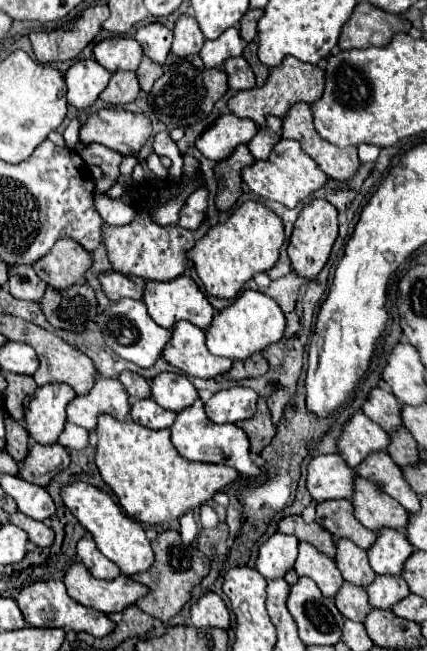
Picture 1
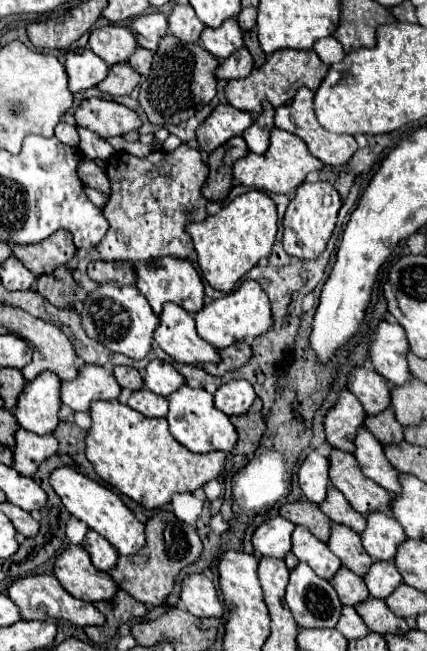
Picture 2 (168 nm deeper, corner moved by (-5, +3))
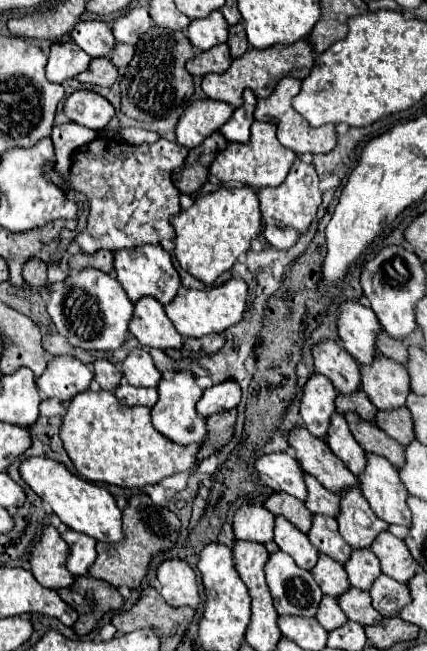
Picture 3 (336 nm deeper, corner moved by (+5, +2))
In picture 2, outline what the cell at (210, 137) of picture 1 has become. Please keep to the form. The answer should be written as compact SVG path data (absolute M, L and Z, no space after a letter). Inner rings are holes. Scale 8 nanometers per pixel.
M218 105L212 115L198 127L198 145L202 151L212 153L220 145L224 145L224 141L242 135L252 123L254 119L248 111L240 111L232 105Z

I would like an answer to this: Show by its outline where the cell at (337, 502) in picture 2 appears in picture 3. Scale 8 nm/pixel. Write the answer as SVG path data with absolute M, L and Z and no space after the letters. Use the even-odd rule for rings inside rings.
M304 474L304 482L306 482L306 490L308 490L308 496L304 500L306 508L312 512L312 514L324 514L324 516L338 516L338 502L340 498L326 490L314 476L310 474Z

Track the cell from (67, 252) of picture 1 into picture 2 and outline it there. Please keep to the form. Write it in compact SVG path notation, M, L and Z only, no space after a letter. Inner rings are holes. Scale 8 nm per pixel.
M58 231L38 245L14 245L12 251L36 277L40 277L54 273L60 265L68 265L76 255L76 245L68 231Z

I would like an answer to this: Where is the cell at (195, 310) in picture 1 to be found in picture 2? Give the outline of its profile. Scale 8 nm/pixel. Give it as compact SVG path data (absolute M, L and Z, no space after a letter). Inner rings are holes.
M166 257L158 261L148 261L148 263L136 263L134 267L136 267L136 287L148 299L156 315L160 315L160 309L168 301L184 307L190 315L198 313L204 307L204 283L188 259L178 261L178 259Z

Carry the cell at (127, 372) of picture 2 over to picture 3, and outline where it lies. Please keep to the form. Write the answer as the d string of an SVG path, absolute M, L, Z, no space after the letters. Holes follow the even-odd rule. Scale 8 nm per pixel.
M94 360L94 378L102 390L114 390L122 382L122 372L110 360Z

